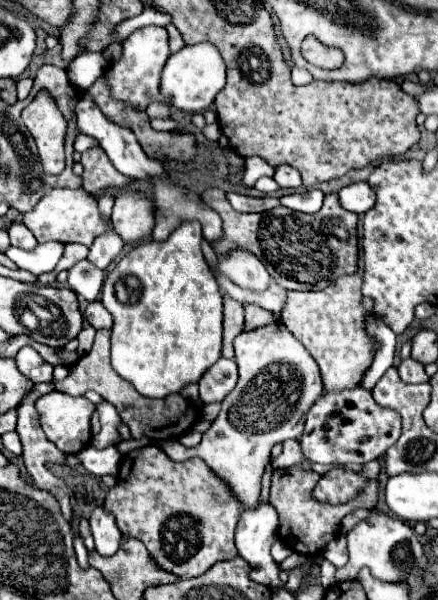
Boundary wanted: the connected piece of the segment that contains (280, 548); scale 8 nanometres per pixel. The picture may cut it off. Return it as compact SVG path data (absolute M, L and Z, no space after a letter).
M277 539L277 541L273 543L273 547L271 547L271 555L273 555L273 559L275 559L277 563L281 563L281 561L283 561L285 557L289 557L291 553L293 553L293 551L291 551L283 541L279 541L279 539Z

